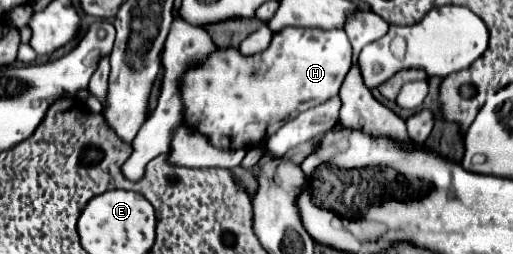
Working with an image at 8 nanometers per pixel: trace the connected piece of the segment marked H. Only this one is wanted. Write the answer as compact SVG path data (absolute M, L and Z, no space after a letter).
M285 27L275 33L271 45L255 55L243 55L235 47L215 49L207 63L191 67L183 75L183 119L189 129L205 135L219 149L251 149L263 145L279 127L299 113L317 107L339 93L343 77L353 61L353 49L343 29L305 29Z

